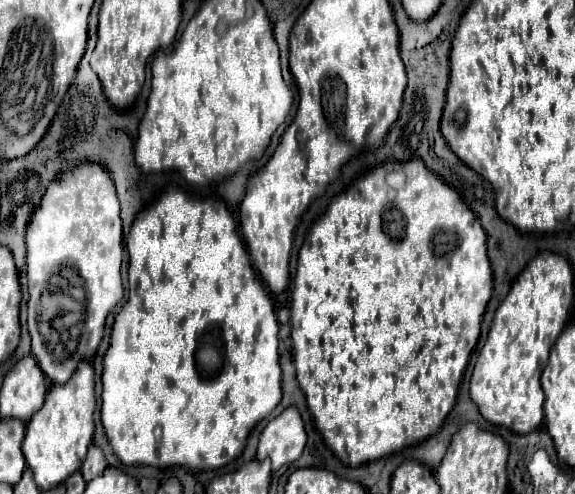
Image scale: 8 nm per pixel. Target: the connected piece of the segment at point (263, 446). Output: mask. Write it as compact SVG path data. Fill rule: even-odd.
M287 407L279 417L269 421L259 437L257 459L271 459L271 469L277 471L283 465L297 461L307 443L305 427L297 407Z

